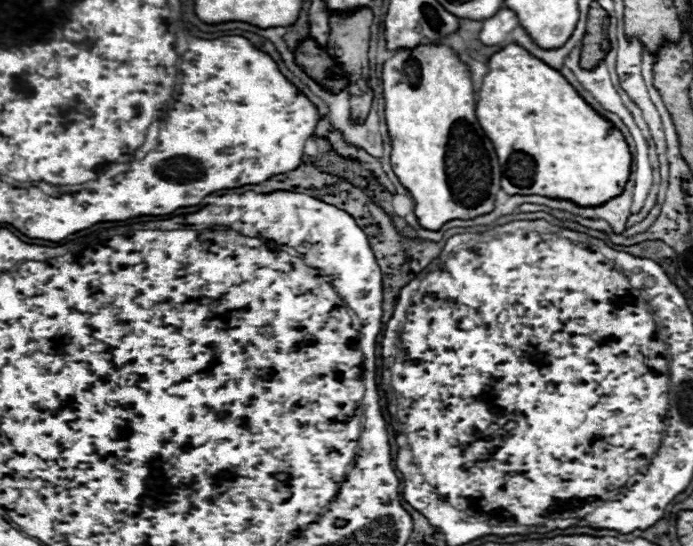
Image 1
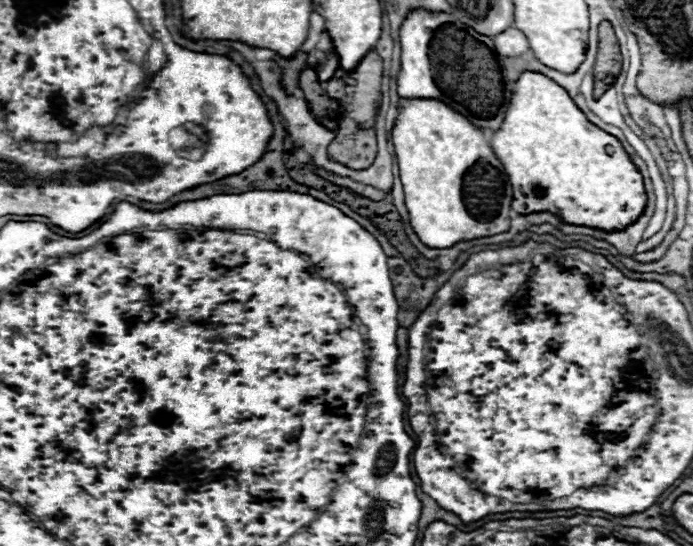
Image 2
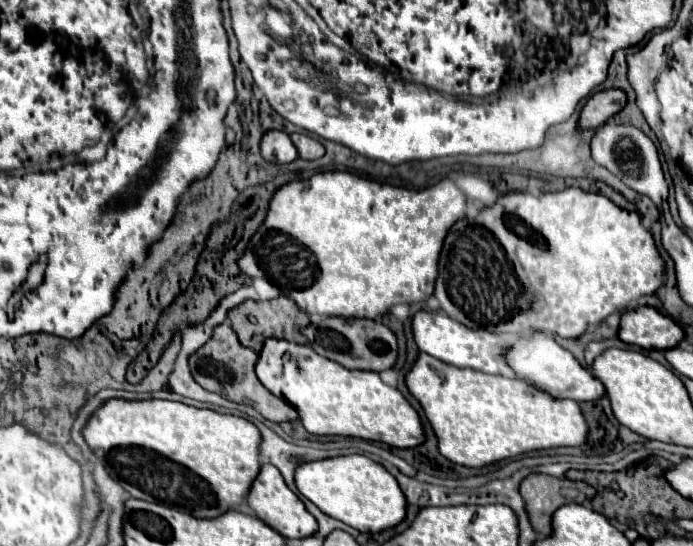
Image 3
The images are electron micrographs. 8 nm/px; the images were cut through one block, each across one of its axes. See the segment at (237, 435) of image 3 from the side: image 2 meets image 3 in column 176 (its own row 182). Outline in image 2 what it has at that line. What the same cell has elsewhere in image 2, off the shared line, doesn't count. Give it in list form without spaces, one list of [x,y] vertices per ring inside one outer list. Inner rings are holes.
[[[402,100],[392,142],[404,184],[410,224],[430,248],[452,248],[458,242],[510,230],[512,184],[486,142],[462,114],[436,100]]]

